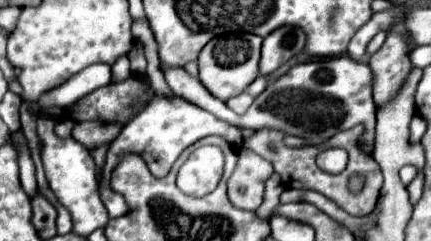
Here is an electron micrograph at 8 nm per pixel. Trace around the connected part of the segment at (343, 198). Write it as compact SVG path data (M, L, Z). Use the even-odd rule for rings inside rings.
M357 125L357 127L353 127L353 129L347 129L347 131L337 133L335 137L331 137L329 141L325 141L325 143L321 143L321 145L287 147L287 145L283 145L285 133L279 133L279 131L275 131L275 129L259 129L259 131L257 131L253 137L249 137L241 147L251 149L251 151L255 151L257 155L261 155L263 159L267 159L267 161L275 167L275 171L281 175L281 181L283 181L285 187L315 189L315 191L323 193L325 197L329 197L331 201L335 201L341 209L349 211L351 215L367 215L367 213L371 213L373 207L375 207L375 201L377 201L377 197L379 197L381 183L383 183L383 175L381 175L381 167L377 165L377 161L375 161L371 155L363 153L363 149L359 147L359 137L363 135L363 131L365 131L363 125ZM327 147L343 147L343 149L347 149L347 153L349 153L349 163L347 163L345 171L341 171L339 175L325 173L325 171L321 171L321 169L315 165L315 157L317 157L321 151L325 151ZM355 173L359 173L359 175L365 177L365 187L363 187L363 191L359 191L359 193L351 193L351 191L347 189L347 179L349 179L351 175L355 175Z

